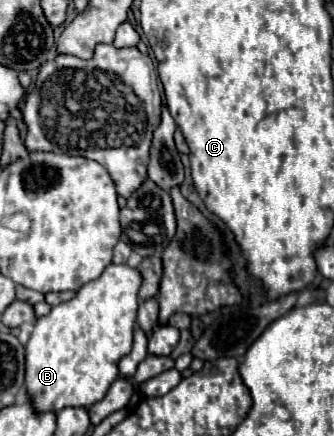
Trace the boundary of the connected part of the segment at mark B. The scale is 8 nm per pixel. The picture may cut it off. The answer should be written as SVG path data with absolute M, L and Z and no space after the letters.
M109 264L105 272L81 286L77 294L37 318L27 342L25 384L37 412L59 412L65 406L89 408L99 402L119 376L119 360L131 350L137 318L141 272L127 264Z

